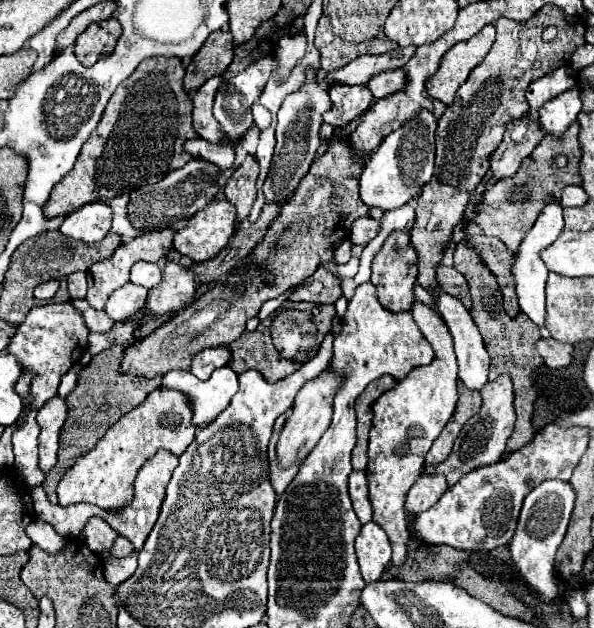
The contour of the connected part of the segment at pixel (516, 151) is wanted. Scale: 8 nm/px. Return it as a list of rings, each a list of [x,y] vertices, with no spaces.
[[[526,116],[528,122],[528,136],[522,144],[514,144],[510,138],[510,126],[504,132],[504,140],[498,146],[498,150],[492,154],[492,162],[490,162],[490,170],[494,172],[494,178],[506,178],[506,176],[514,176],[522,164],[524,158],[528,158],[532,154],[532,150],[538,146],[538,142],[544,138],[544,130],[540,130],[540,122],[536,122],[536,118]]]

